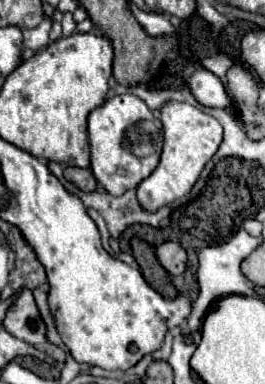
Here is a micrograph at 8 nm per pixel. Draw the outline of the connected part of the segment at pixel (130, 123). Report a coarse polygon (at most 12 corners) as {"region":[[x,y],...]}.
{"region":[[120,94],[90,112],[92,174],[112,196],[156,168],[162,122]]}

